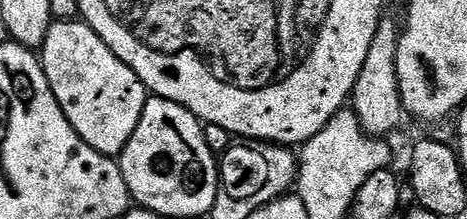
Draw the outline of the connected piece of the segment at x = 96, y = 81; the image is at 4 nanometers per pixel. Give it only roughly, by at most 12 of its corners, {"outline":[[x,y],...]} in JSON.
{"outline":[[52,22],[43,72],[73,129],[125,149],[147,86],[85,22]]}

